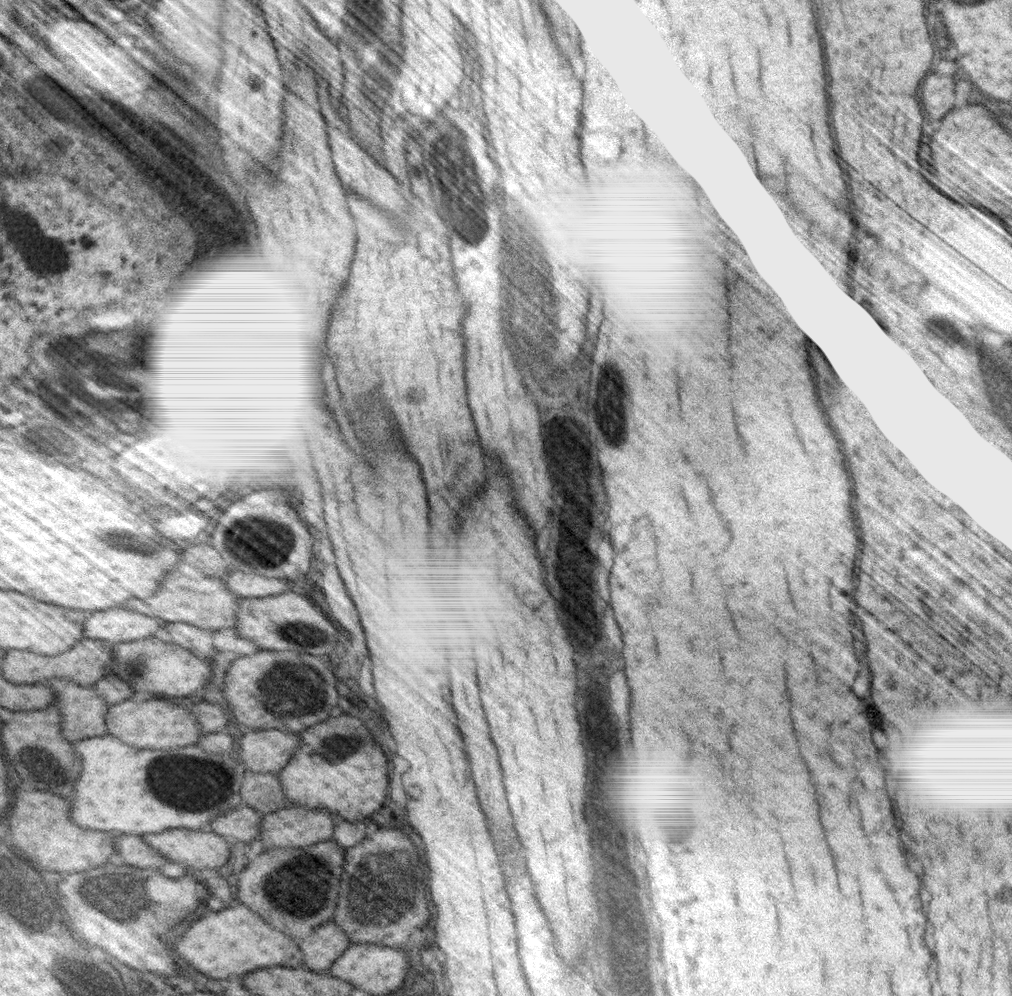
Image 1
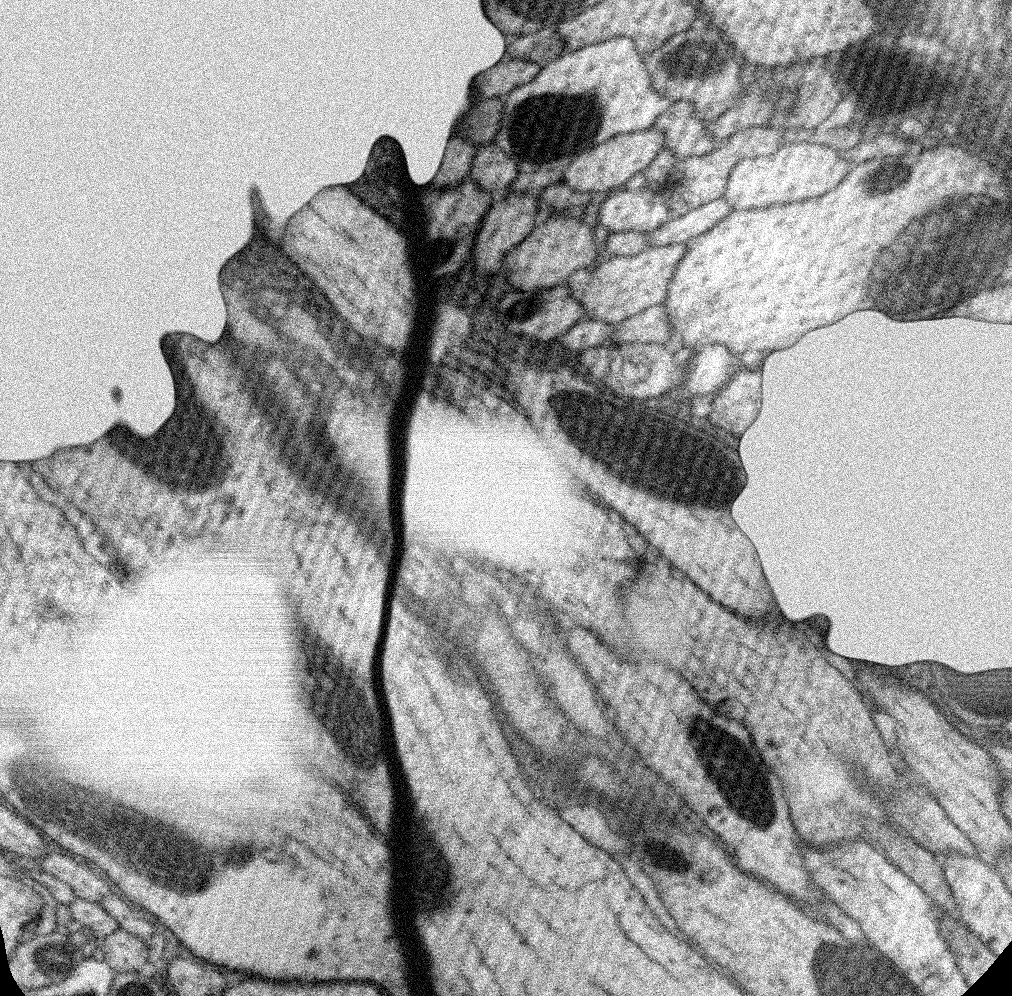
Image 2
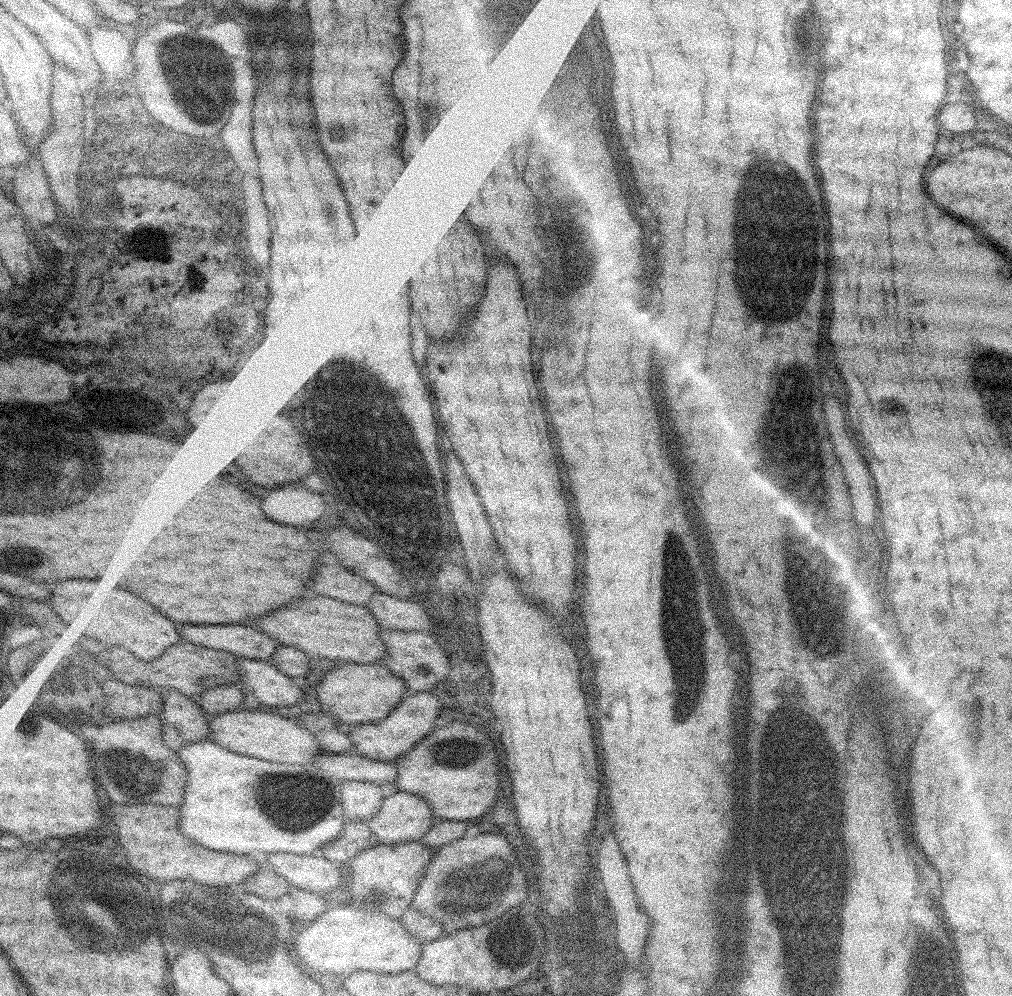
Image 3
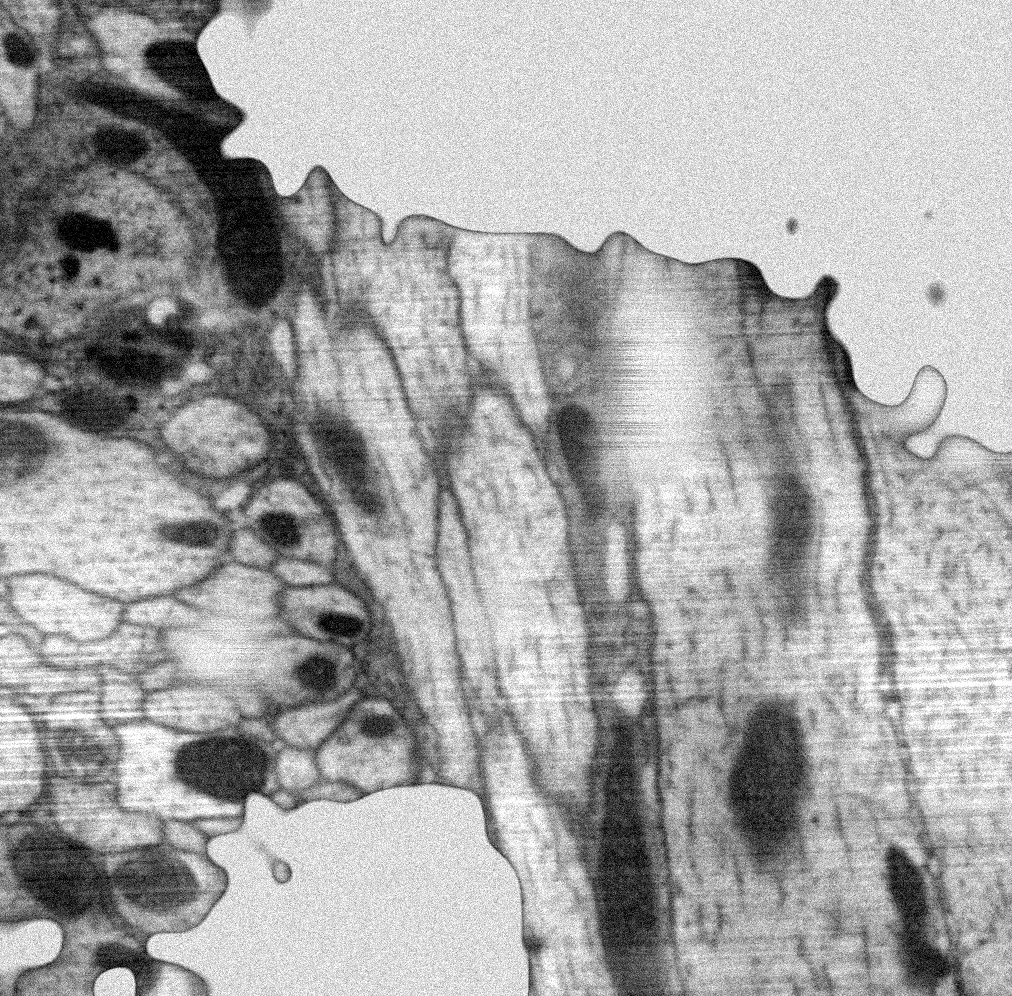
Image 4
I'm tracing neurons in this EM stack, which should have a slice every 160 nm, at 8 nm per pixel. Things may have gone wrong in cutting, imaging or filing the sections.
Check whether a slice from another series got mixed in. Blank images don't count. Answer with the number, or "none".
none

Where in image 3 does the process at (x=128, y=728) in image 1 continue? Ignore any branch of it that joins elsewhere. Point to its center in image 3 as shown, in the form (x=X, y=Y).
(x=272, y=738)

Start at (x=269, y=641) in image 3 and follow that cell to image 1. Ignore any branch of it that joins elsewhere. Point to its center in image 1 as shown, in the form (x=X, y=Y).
(x=118, y=625)

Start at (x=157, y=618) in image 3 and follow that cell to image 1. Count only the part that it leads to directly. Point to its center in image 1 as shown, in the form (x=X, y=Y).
(x=11, y=620)

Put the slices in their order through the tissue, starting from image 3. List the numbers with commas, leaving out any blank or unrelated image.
3, 2, 4, 1

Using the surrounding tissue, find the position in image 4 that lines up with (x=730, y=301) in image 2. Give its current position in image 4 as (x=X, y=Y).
(x=196, y=530)

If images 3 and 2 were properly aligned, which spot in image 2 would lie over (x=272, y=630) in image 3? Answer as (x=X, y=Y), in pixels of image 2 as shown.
(x=642, y=266)

